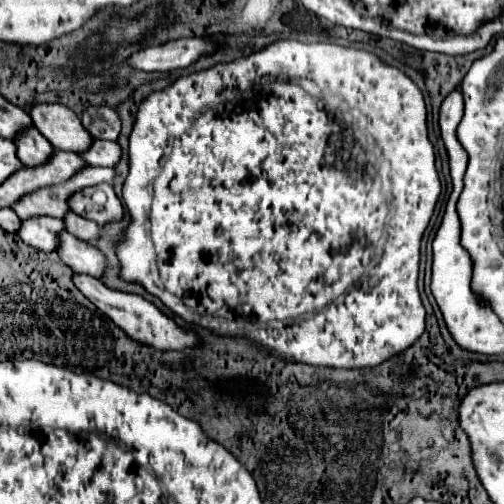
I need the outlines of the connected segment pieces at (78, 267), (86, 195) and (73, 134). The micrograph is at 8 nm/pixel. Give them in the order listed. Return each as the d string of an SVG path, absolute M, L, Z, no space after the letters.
M68 231L58 235L58 255L74 273L86 273L92 277L100 277L106 265L104 255L96 247L76 239Z
M108 183L92 185L70 195L70 209L90 221L96 221L98 225L120 219L124 215L122 203Z
M36 103L28 109L34 127L62 151L82 153L90 147L92 137L82 127L78 115L60 103Z

